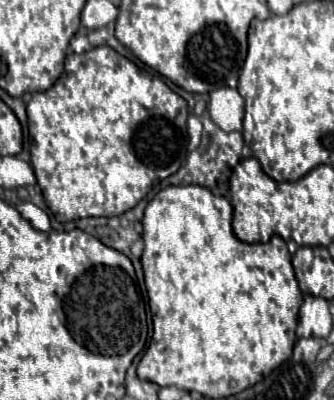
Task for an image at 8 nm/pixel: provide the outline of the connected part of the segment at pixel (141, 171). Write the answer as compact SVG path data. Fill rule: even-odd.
M98 46L84 54L68 54L64 60L62 76L54 82L52 88L48 88L44 92L34 92L32 100L26 106L26 112L28 112L28 128L30 128L30 138L32 138L32 148L30 148L32 168L38 178L38 184L42 188L44 200L58 222L70 222L70 220L88 218L88 216L120 216L120 214L124 214L126 210L134 208L150 192L150 188L156 182L172 176L182 166L180 154L188 154L186 152L186 148L188 148L188 132L186 132L188 104L186 104L186 100L182 96L178 96L176 92L172 92L158 76L152 76L152 74L140 70L132 60L124 58L110 46Z

